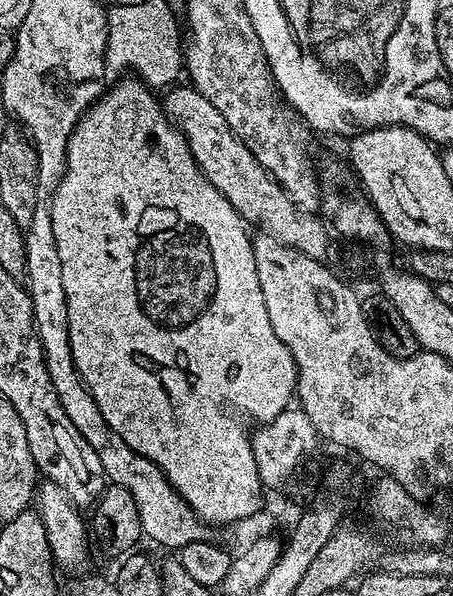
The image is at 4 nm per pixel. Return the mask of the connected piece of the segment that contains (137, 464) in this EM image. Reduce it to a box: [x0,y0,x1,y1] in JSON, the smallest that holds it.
[24,210,211,550]

